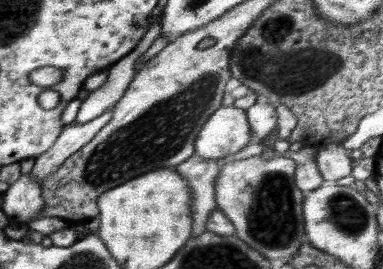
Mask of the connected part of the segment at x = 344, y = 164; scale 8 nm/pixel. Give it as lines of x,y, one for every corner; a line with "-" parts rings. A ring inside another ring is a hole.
341,143
325,145
317,154
315,163
324,181
343,179
352,172
354,160

